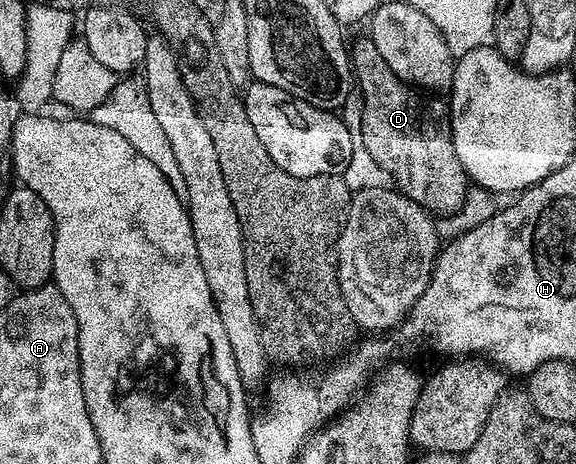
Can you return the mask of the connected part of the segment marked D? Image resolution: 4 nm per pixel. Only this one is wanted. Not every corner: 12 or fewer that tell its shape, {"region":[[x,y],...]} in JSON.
{"region":[[353,48],[360,143],[431,216],[468,180],[449,106]]}

